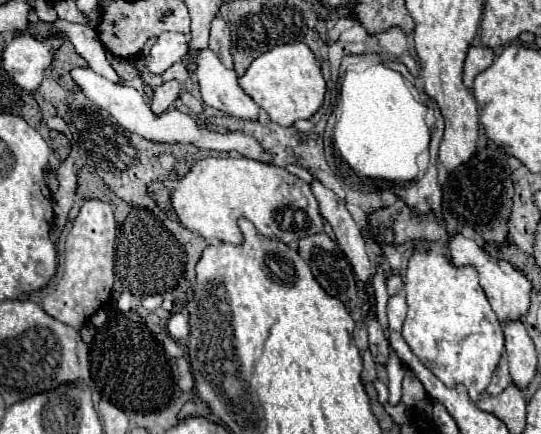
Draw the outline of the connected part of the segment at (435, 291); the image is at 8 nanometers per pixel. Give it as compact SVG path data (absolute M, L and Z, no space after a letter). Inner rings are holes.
M435 251L413 253L405 271L405 299L409 311L403 339L411 351L447 387L463 383L471 401L477 401L505 349L503 327L479 285L477 269L471 265L457 267L447 255Z

